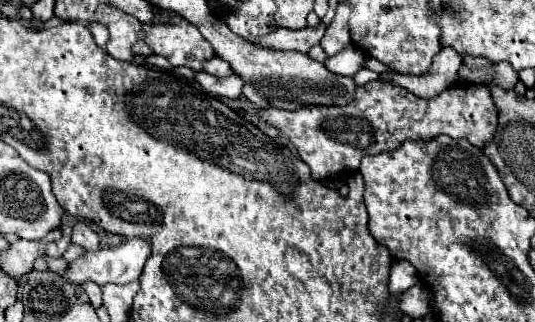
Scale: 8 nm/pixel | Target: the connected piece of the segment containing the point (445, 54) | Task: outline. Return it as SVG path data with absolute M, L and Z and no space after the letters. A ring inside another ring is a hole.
M441 49L429 71L425 75L399 75L399 73L383 73L381 79L397 83L401 87L405 87L407 91L411 91L417 97L429 99L439 95L441 91L445 91L447 87L451 87L457 81L457 69L461 67L461 57L457 55L457 51L449 49Z

